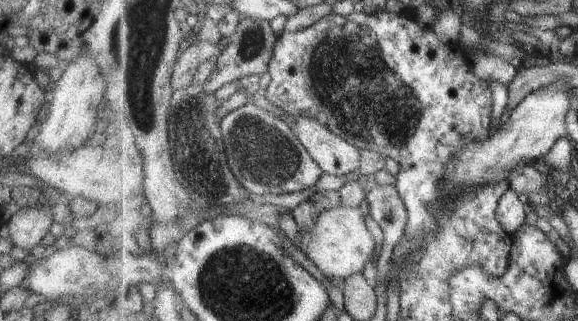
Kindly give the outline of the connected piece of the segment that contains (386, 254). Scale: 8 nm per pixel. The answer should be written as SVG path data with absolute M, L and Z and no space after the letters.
M377 184L368 194L372 205L371 216L385 230L387 242L383 246L383 258L389 260L395 256L395 250L400 248L410 222L410 212L399 188L394 186L381 186Z

